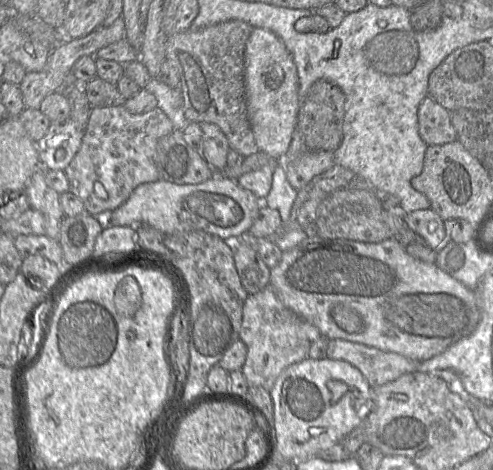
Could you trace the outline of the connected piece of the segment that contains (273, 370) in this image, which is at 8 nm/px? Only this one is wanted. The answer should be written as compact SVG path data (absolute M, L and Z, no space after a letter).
M270 285L248 296L239 335L247 347L241 371L248 387L263 387L268 392L287 367L308 358L310 347L322 336L316 326L288 309Z

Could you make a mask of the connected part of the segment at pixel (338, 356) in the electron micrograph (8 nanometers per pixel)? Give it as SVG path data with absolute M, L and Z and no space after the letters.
M343 339L329 340L327 358L350 363L362 373L372 389L417 371L422 362Z

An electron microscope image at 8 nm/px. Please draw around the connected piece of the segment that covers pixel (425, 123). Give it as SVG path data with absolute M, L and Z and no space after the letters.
M425 97L417 111L418 132L427 145L442 145L457 140L451 113L433 98Z

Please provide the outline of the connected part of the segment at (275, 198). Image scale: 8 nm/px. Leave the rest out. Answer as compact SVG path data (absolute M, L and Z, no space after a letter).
M278 159L278 166L273 174L271 190L267 197L262 200L262 206L279 211L282 223L287 224L298 192L290 185L287 179L285 160Z

